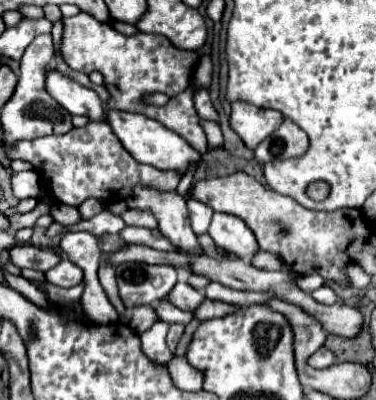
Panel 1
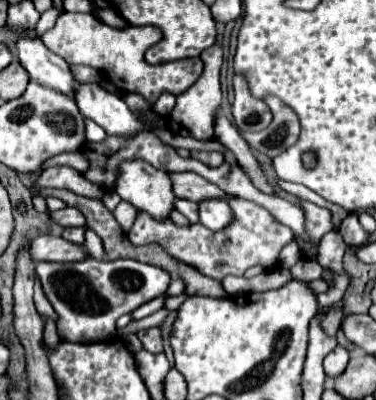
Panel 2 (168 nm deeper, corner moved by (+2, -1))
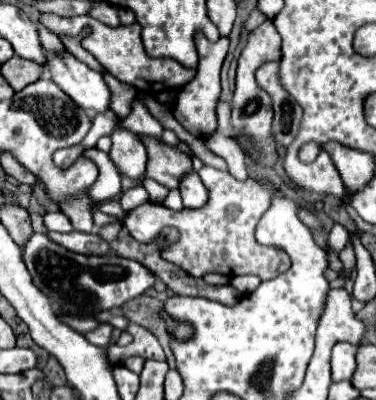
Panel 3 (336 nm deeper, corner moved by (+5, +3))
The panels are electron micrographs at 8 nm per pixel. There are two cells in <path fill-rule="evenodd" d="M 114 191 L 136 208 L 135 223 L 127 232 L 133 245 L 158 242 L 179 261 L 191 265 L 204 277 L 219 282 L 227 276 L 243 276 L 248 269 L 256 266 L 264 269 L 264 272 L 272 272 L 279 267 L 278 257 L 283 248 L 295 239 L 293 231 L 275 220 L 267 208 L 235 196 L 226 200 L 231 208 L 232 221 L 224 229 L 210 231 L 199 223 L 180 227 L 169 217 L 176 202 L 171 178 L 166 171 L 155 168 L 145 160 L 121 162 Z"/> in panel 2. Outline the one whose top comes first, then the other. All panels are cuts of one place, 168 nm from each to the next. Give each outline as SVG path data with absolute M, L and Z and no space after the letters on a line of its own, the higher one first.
M147 161L121 162L114 191L136 210L145 211L155 219L170 220L169 214L176 202L171 178Z
M230 196L226 201L231 208L232 221L219 231L210 231L199 223L180 227L171 220L155 219L145 211L136 210L135 223L127 232L128 238L137 246L158 242L179 261L191 265L204 277L219 282L227 276L243 276L248 269L256 266L264 269L264 272L278 268L279 254L295 239L293 231L275 220L267 208L254 201L235 196Z

